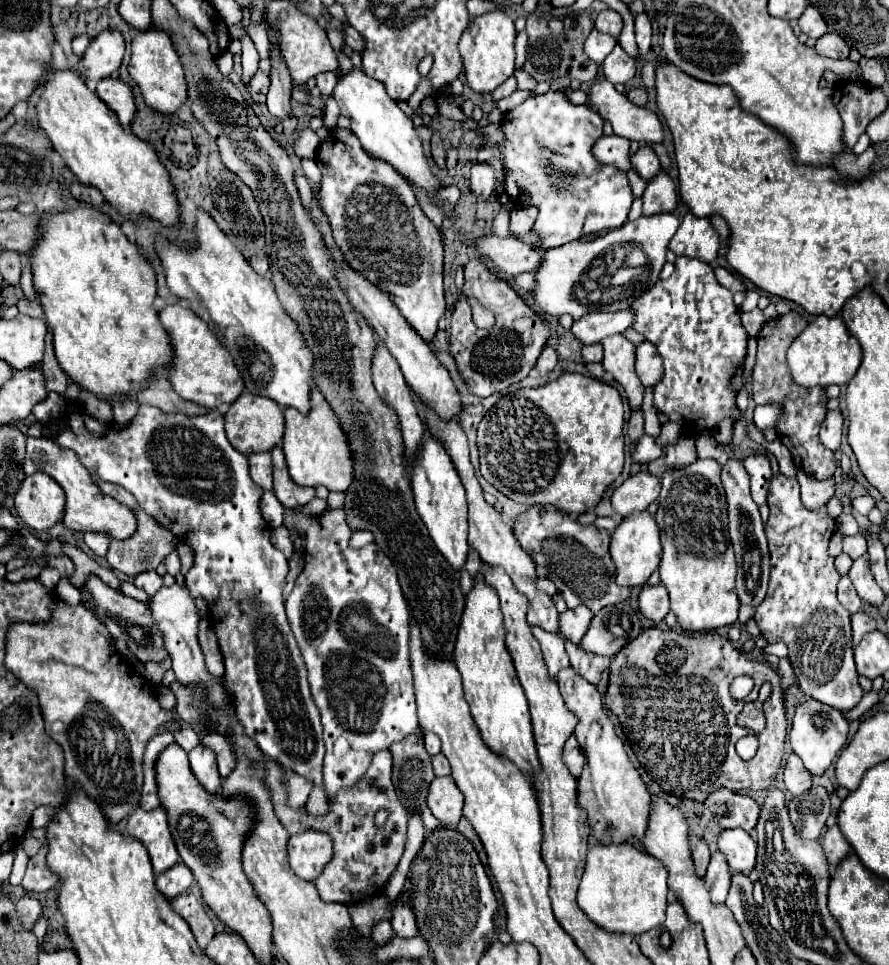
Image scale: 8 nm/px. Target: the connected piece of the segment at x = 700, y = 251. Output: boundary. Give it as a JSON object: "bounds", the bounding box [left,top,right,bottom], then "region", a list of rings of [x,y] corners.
{"bounds":[670,212,720,262],"region":[[[688,212],[676,230],[670,250],[676,256],[688,256],[698,258],[702,262],[712,262],[718,256],[720,248],[720,236],[712,228],[708,218],[696,218],[692,212]]]}

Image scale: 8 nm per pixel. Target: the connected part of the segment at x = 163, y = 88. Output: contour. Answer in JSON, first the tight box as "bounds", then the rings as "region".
{"bounds":[130,26,186,114],"region":[[[150,26],[148,32],[134,32],[132,38],[132,58],[130,58],[130,76],[134,82],[140,86],[142,96],[148,106],[162,114],[172,114],[186,102],[186,78],[184,78],[184,68],[180,64],[180,58],[174,50],[172,40],[164,30],[156,30]]]}

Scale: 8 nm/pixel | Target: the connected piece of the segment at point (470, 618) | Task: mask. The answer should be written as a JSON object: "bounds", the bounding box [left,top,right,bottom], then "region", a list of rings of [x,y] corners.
{"bounds":[454,570,540,780],"region":[[[478,570],[474,586],[466,594],[464,614],[462,614],[456,650],[454,650],[454,662],[462,676],[464,698],[470,704],[470,714],[484,742],[494,752],[500,752],[502,756],[516,762],[522,774],[528,780],[532,780],[530,774],[540,764],[538,764],[534,736],[532,736],[530,712],[528,712],[528,702],[522,692],[522,686],[516,678],[512,656],[504,644],[504,638],[506,638],[506,630],[502,622],[498,594],[496,590],[492,590],[492,586],[484,582],[484,574],[482,570]]]}

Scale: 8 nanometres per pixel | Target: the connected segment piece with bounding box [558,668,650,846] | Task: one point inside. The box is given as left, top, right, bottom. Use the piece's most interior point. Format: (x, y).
(610, 789)

